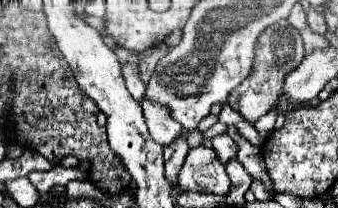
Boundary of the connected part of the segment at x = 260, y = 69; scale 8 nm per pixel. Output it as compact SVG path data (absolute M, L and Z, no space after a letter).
M278 21L274 25L270 25L256 41L256 57L254 57L254 65L250 75L230 93L228 97L228 105L238 111L248 123L256 123L262 115L266 115L268 111L274 109L274 105L278 103L278 97L282 95L282 81L286 79L286 73L290 73L292 69L296 69L304 57L304 45L302 45L302 37L300 33L286 21Z

